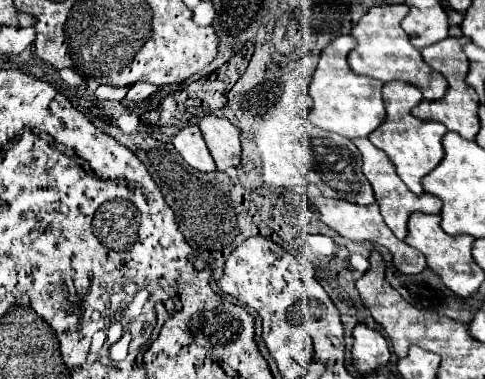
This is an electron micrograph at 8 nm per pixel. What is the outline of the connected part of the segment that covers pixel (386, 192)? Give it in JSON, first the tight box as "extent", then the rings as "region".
{"extent":[354,139,442,239],"region":[[[354,139],[354,145],[358,147],[358,151],[362,153],[362,161],[364,161],[364,175],[370,181],[372,189],[374,189],[374,197],[376,203],[380,207],[380,213],[386,221],[386,225],[392,229],[392,233],[398,239],[404,239],[408,233],[408,219],[412,215],[412,211],[424,211],[424,213],[440,213],[442,209],[442,201],[434,195],[414,195],[408,191],[408,187],[400,181],[400,177],[396,175],[396,169],[392,165],[392,161],[388,159],[386,153],[382,153],[378,147],[374,147],[368,139]]]}

